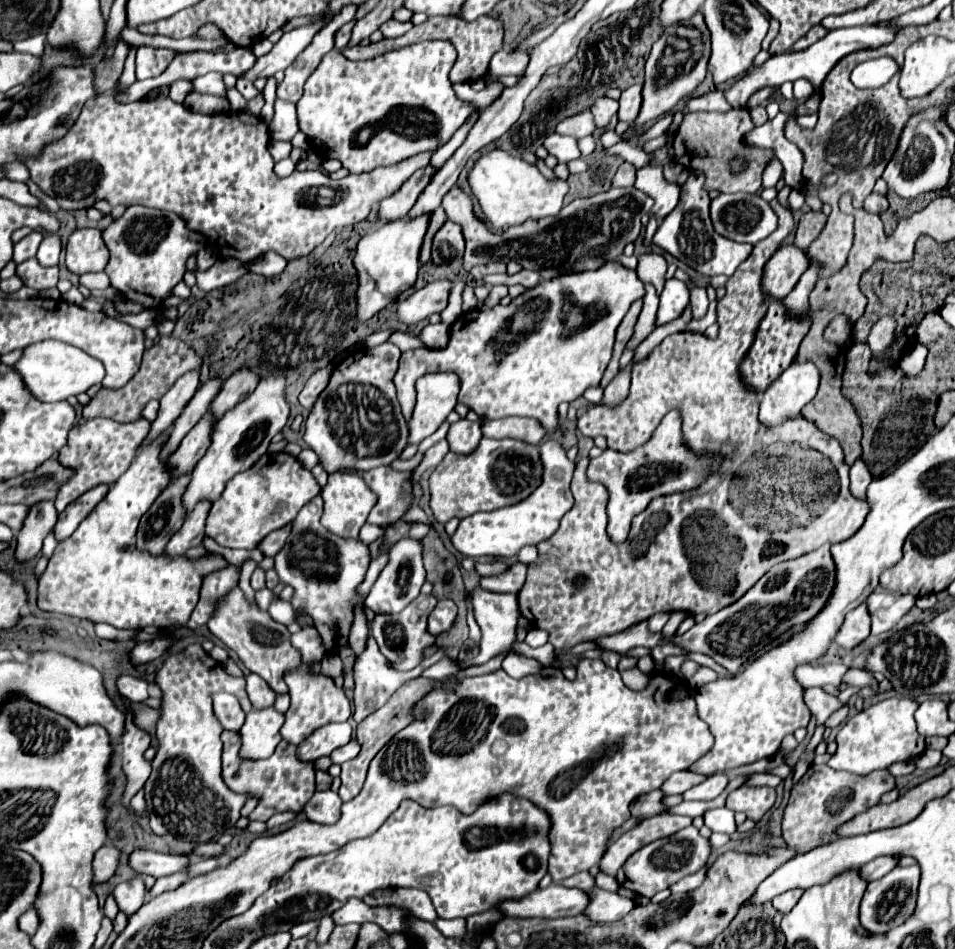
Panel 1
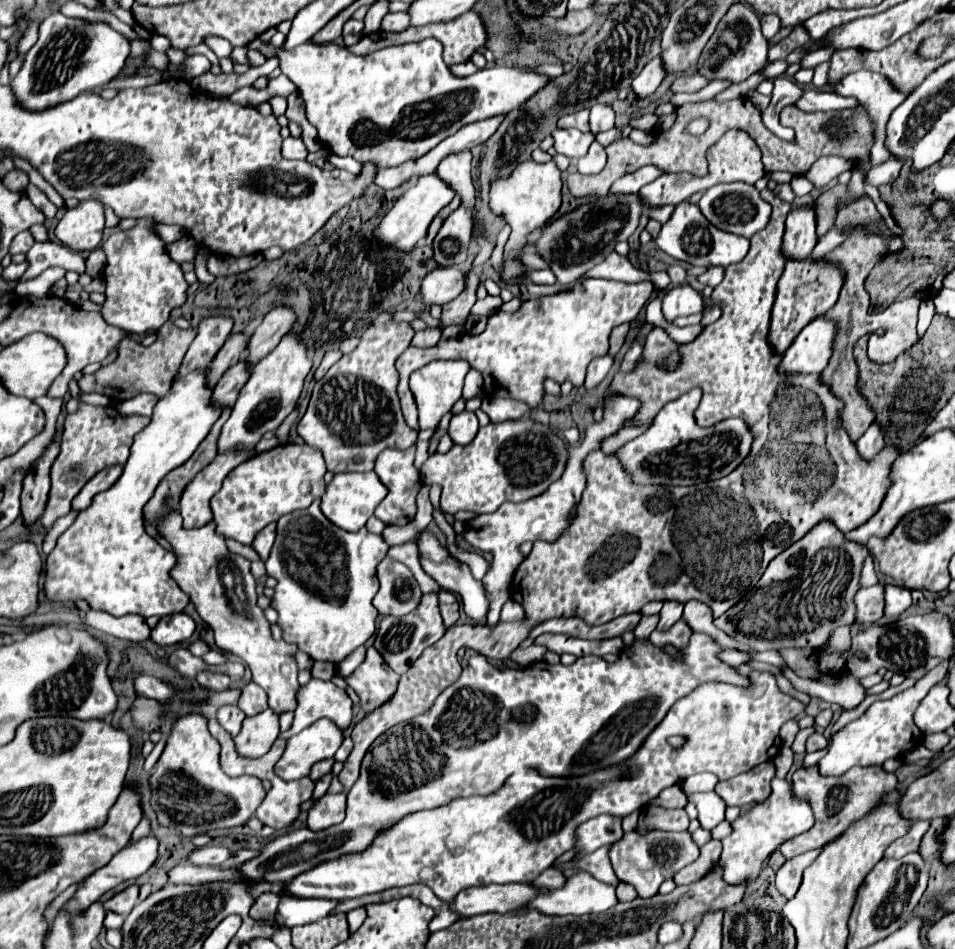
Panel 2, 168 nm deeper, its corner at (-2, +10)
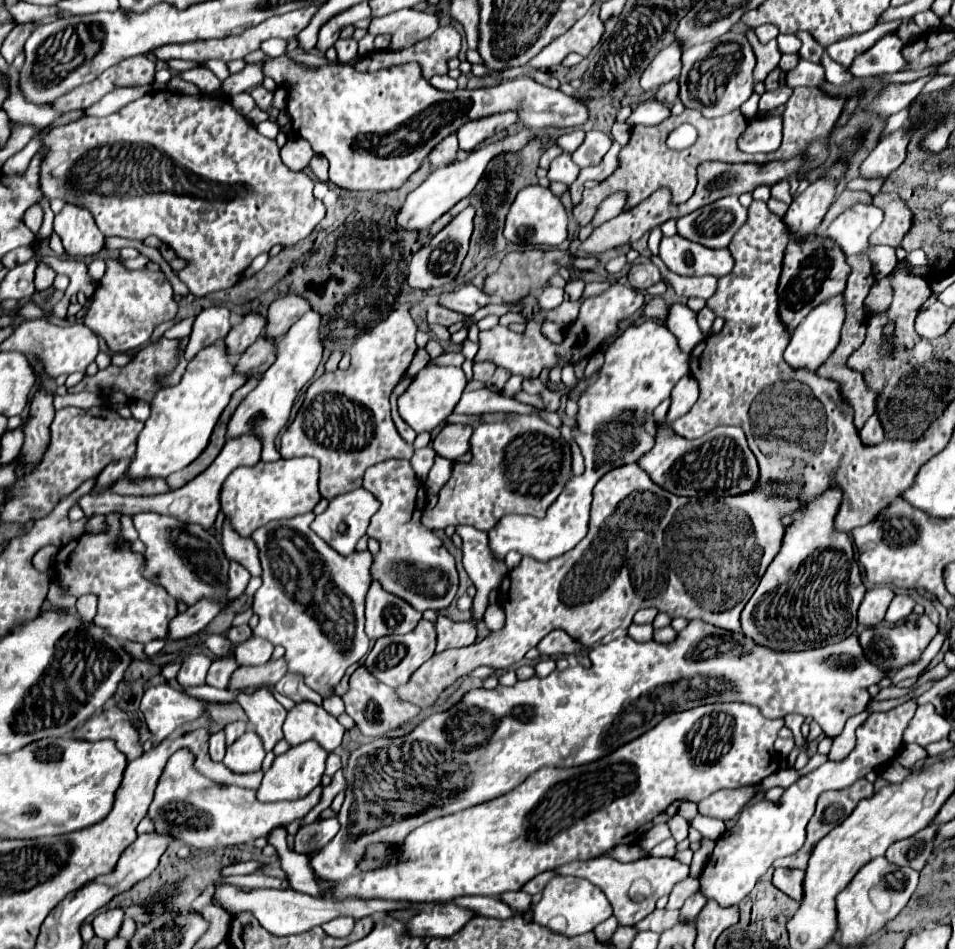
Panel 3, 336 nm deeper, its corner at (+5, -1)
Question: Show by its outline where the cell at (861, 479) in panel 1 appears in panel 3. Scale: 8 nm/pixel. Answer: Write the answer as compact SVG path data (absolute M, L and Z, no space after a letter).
M871 415L871 417L867 419L867 423L865 423L865 427L859 431L859 435L861 435L863 445L869 445L869 447L871 447L871 445L879 445L879 443L885 439L883 427L881 427L877 415Z

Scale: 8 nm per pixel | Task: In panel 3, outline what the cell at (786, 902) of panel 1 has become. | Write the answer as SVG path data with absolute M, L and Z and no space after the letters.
M775 869L773 873L773 885L783 891L787 897L799 901L803 895L803 875L801 869Z

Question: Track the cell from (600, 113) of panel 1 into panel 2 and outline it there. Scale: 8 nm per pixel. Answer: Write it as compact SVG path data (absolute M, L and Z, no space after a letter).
M598 104L590 108L590 132L596 136L598 132L614 128L614 110L606 104Z

